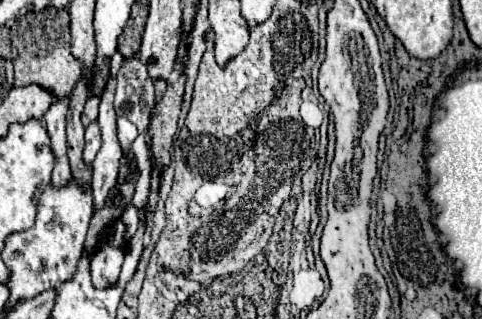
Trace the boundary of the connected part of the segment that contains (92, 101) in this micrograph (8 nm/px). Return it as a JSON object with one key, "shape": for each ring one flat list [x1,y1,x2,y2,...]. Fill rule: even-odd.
{"shape":[[91,96,89,100,87,100,87,104,85,104,85,110,83,110,83,114,81,114,81,122,83,122,83,126,89,126,89,122,93,122,95,118,97,118,97,106,99,106,99,98,97,96]]}

